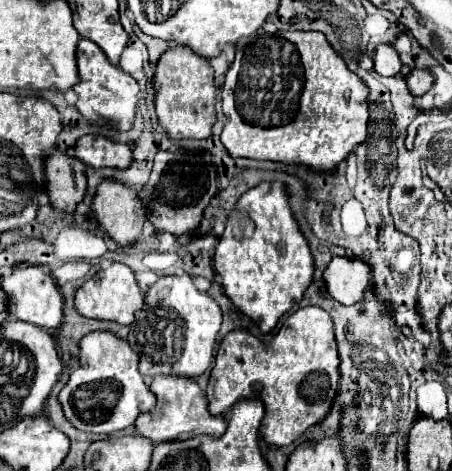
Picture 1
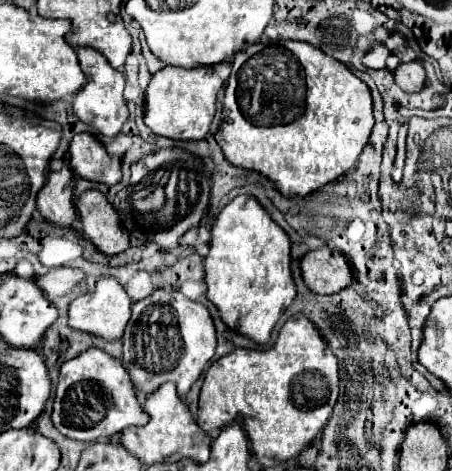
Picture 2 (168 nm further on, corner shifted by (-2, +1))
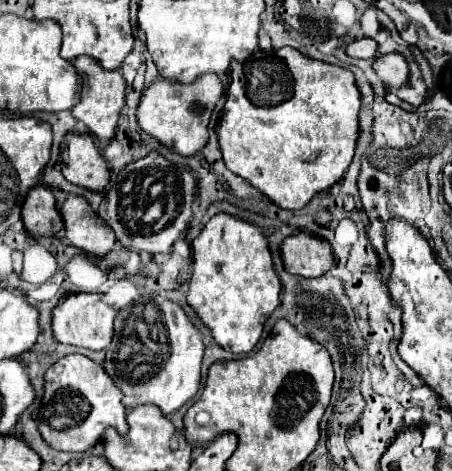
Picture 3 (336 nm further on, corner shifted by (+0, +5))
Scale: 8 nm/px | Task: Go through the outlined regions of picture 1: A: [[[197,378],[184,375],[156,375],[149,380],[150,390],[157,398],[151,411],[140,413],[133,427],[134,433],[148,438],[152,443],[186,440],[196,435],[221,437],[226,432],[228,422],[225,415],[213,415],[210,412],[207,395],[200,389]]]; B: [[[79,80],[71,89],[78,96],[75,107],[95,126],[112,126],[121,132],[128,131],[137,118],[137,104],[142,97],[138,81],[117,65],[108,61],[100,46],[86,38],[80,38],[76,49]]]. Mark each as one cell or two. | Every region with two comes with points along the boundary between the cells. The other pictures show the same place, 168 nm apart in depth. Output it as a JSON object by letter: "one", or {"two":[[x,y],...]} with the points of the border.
{"A":"one","B":"one"}

